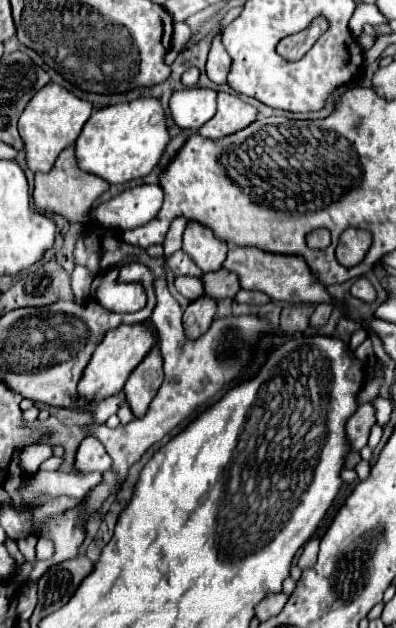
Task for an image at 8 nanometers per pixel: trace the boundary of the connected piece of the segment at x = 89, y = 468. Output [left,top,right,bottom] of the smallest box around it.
[73,436,111,475]

